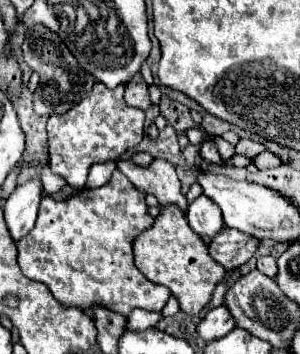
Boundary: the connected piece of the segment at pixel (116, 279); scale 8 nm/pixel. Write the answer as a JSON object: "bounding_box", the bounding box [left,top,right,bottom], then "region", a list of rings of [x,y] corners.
{"bounding_box":[16,170,170,316],"region":[[[116,170],[116,172],[112,174],[112,178],[110,178],[108,184],[104,184],[104,186],[100,186],[100,188],[94,188],[94,190],[90,190],[90,188],[82,188],[82,190],[78,190],[74,196],[70,196],[68,200],[60,200],[60,202],[56,202],[56,200],[52,200],[52,198],[48,198],[48,196],[42,198],[42,202],[40,202],[40,210],[38,210],[38,220],[36,220],[34,230],[32,230],[26,238],[22,238],[22,240],[16,244],[16,246],[18,246],[18,264],[20,264],[20,270],[22,270],[30,280],[44,282],[44,284],[48,286],[48,290],[52,292],[52,296],[54,296],[64,308],[78,308],[78,310],[82,310],[82,312],[86,312],[86,314],[92,314],[92,308],[94,308],[94,306],[106,306],[108,310],[118,312],[118,314],[122,314],[122,316],[128,316],[134,308],[162,310],[164,304],[166,304],[168,298],[170,298],[170,290],[166,290],[166,286],[162,286],[162,284],[150,282],[150,280],[148,280],[148,278],[134,266],[132,244],[130,244],[130,240],[134,240],[136,234],[140,234],[142,230],[150,228],[150,224],[152,224],[152,216],[148,216],[148,206],[146,206],[144,198],[146,198],[146,194],[142,194],[140,190],[136,190],[136,188],[132,186],[132,182],[130,182],[120,170]]]}

